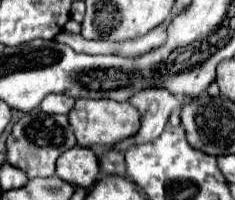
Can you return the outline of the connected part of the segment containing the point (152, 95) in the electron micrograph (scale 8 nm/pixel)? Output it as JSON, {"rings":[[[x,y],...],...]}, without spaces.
{"rings":[[[142,89],[130,97],[130,103],[140,111],[142,127],[134,137],[114,145],[118,151],[126,151],[132,143],[146,143],[158,137],[164,131],[172,109],[180,105],[178,97],[168,93],[168,89]]]}

